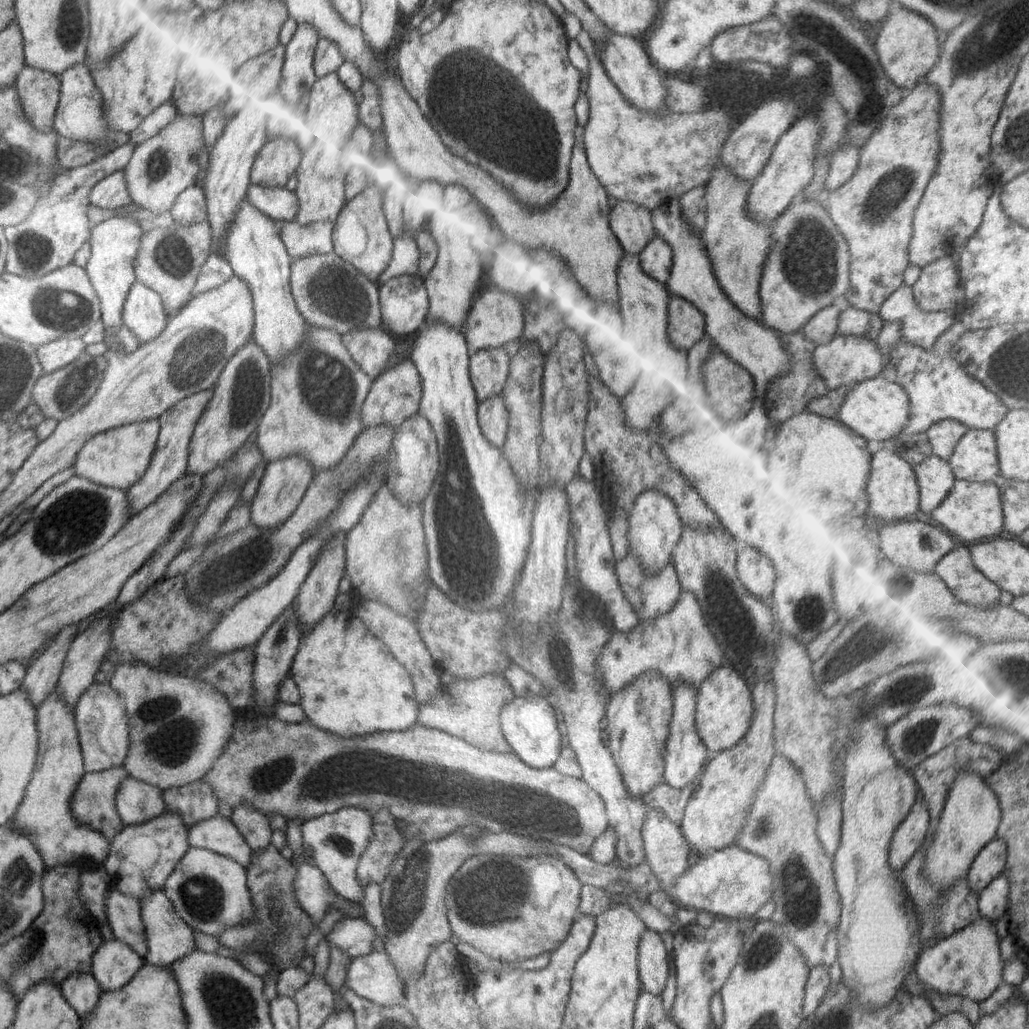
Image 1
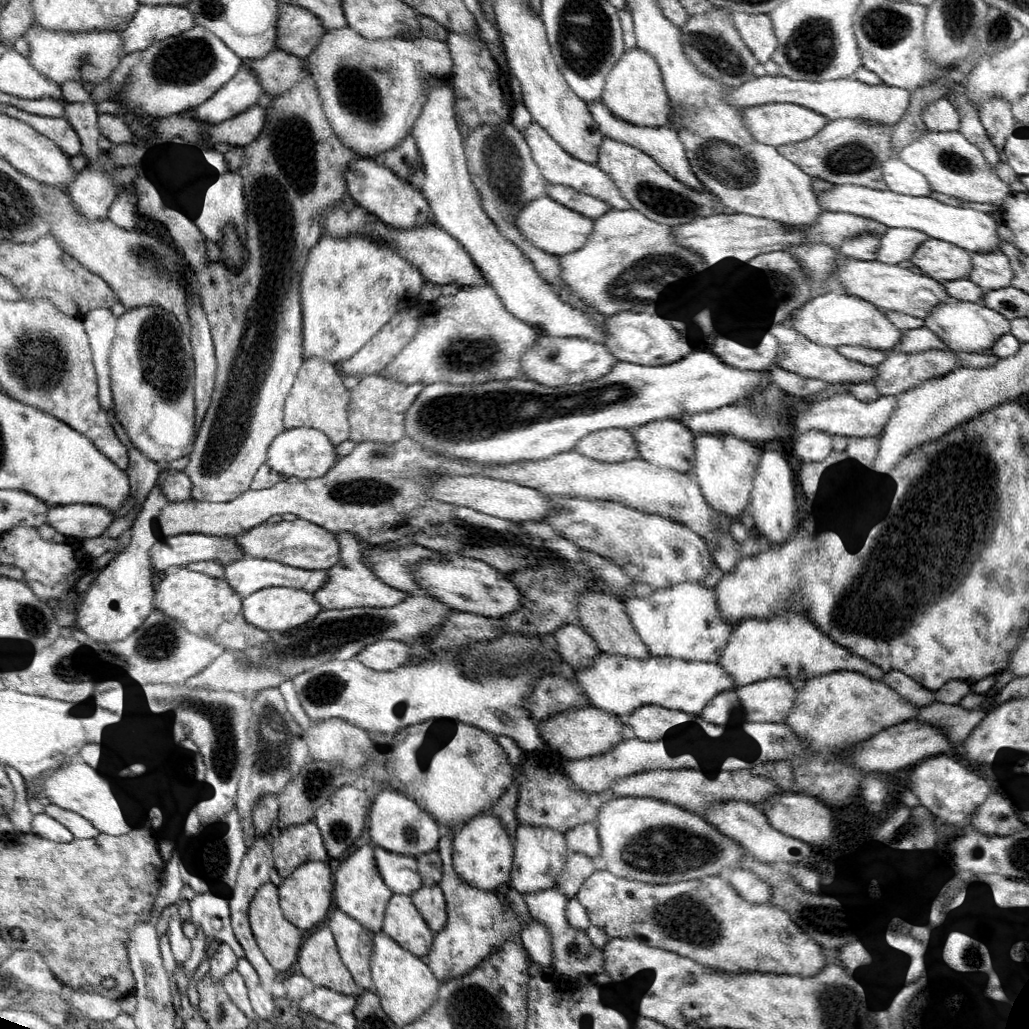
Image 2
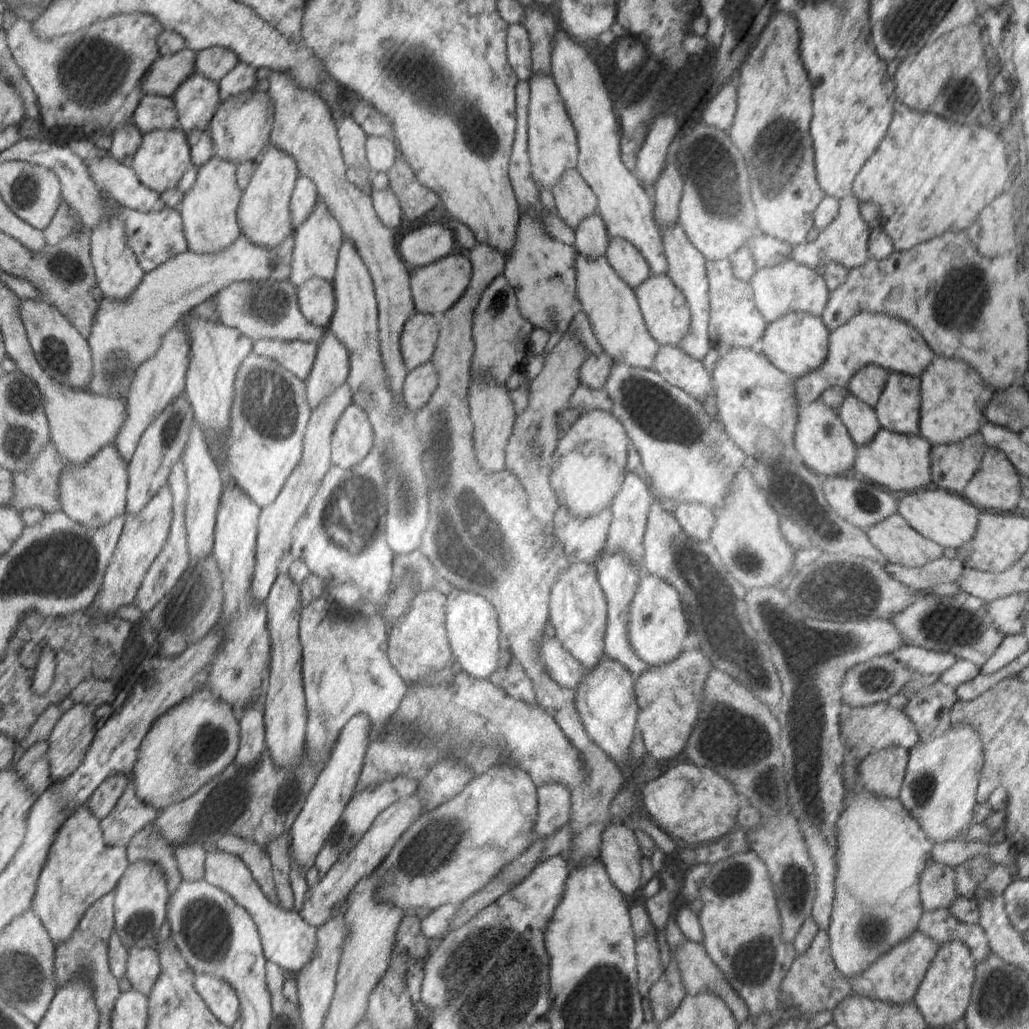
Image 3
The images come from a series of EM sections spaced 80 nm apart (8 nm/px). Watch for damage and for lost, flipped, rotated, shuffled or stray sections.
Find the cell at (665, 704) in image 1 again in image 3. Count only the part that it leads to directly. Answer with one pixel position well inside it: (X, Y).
(578, 611)

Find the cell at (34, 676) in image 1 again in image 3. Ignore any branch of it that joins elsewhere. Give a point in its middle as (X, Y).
(32, 767)

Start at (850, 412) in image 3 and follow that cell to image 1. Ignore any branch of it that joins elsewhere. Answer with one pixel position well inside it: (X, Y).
(935, 476)

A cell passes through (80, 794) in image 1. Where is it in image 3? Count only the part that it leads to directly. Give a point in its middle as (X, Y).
(130, 817)

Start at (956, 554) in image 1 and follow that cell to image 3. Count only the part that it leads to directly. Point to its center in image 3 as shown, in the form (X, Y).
(897, 539)

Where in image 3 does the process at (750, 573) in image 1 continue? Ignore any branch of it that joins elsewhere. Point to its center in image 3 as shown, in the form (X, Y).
(697, 520)

